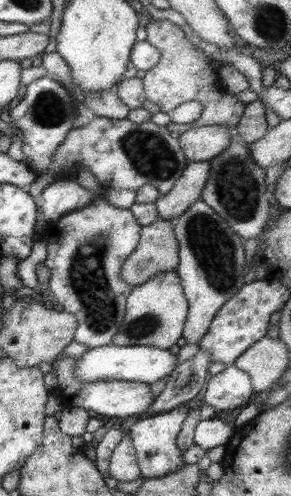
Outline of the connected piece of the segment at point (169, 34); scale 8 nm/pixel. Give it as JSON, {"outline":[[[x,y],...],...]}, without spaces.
{"outline":[[[148,16],[145,31],[145,40],[158,50],[160,56],[158,63],[144,72],[141,78],[146,99],[156,103],[159,111],[166,114],[187,101],[202,104],[202,111],[192,125],[170,124],[169,130],[177,136],[190,127],[228,125],[234,129],[240,121],[245,104],[240,103],[236,96],[228,94],[218,84],[217,68],[208,65],[204,55],[194,49],[194,45],[184,37],[182,29],[168,20],[154,21]]]}

